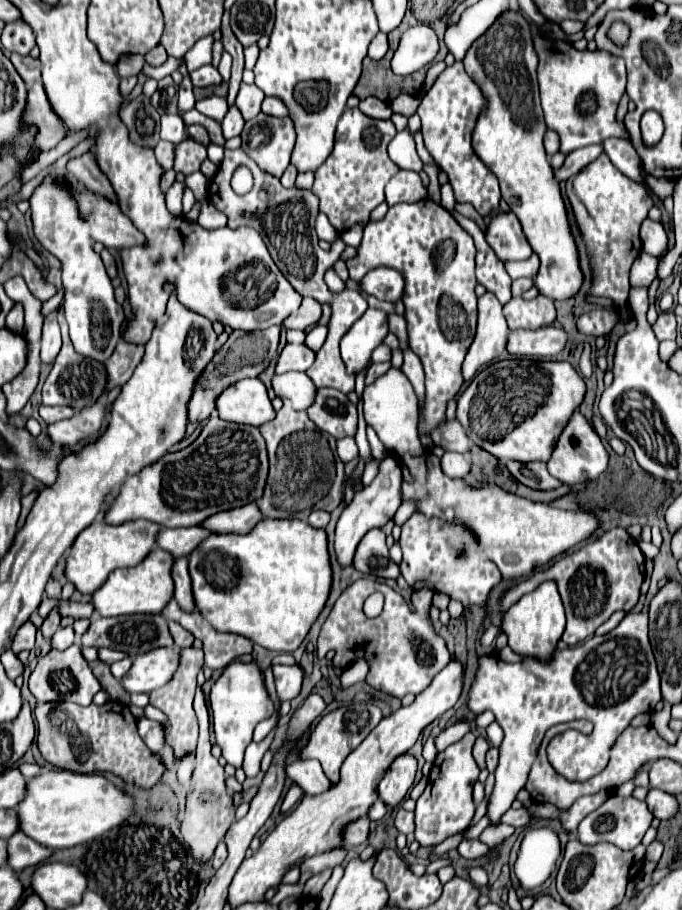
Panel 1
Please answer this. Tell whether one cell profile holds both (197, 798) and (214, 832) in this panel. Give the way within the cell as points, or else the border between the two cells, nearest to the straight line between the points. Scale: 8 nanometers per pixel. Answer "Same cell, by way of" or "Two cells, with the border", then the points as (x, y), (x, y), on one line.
Same cell, by way of (206, 815)

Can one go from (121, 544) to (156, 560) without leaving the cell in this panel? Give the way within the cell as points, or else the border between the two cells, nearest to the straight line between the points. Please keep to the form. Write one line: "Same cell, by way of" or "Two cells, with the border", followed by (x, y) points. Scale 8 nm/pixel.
Two cells, with the border (92, 595), (106, 583), (106, 580), (108, 580), (114, 570), (134, 568), (135, 565), (141, 564), (146, 559), (146, 556), (157, 547)

